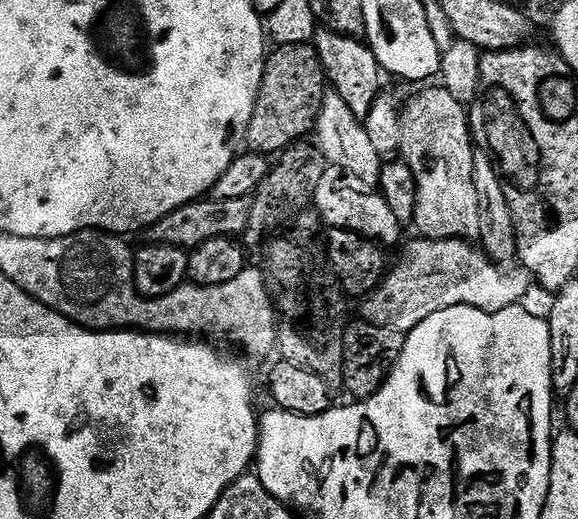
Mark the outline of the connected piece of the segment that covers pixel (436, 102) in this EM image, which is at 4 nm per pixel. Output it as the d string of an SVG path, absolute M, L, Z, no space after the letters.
M432 85L430 88L423 88L416 98L411 98L407 102L407 107L402 107L401 119L403 123L403 131L401 132L401 158L406 162L407 167L413 172L415 177L415 221L413 223L414 229L417 228L418 232L424 238L462 238L464 240L470 239L481 228L481 220L483 219L483 203L484 200L477 192L477 186L474 184L474 156L477 153L477 147L471 143L471 122L467 119L468 107L464 103L459 102L450 95L448 89L442 85Z

